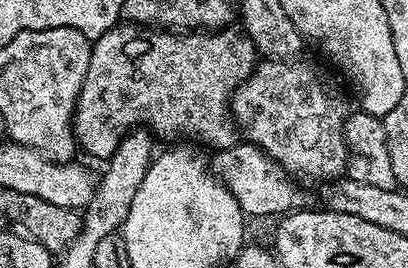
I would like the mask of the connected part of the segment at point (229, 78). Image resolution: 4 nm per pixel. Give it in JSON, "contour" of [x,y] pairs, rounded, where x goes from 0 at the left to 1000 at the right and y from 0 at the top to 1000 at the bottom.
{"contour":[[[297,82],[260,112],[260,127],[233,138],[225,168],[221,261],[186,384],[181,504],[189,541],[238,582],[245,604],[262,604],[279,560],[289,560],[294,522],[350,470],[385,511],[422,522],[412,530],[439,526],[431,522],[439,507],[453,507],[461,519],[453,526],[512,537],[520,560],[571,552],[583,530],[583,466],[564,414],[569,347],[623,265],[630,235],[623,157],[605,119],[578,97],[547,112],[395,112]]]}

